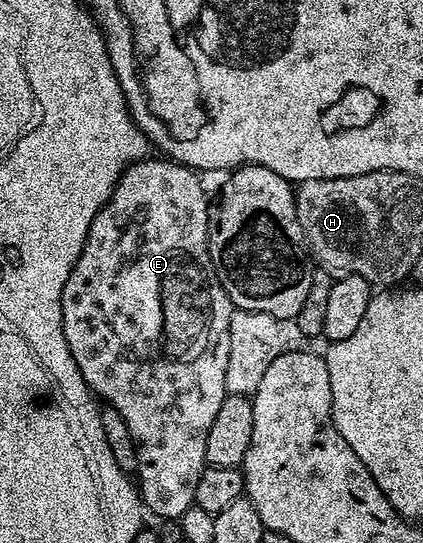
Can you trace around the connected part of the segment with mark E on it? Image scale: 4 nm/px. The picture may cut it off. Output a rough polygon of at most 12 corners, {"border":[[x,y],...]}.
{"border":[[126,168],[64,341],[178,521],[227,397],[199,172]]}

